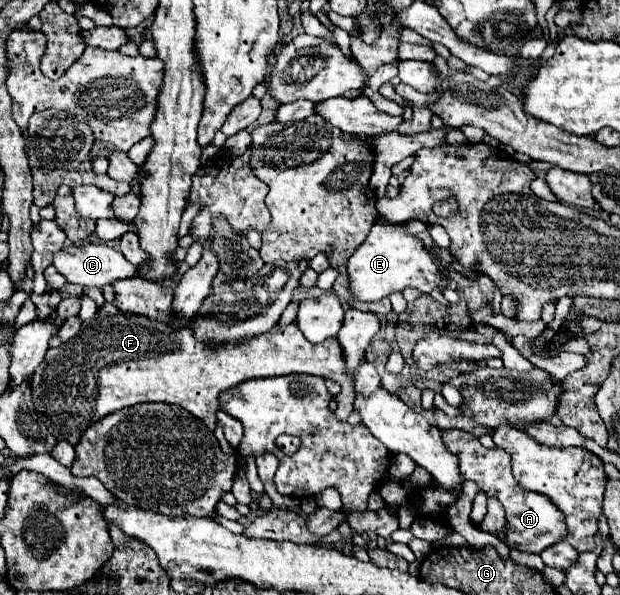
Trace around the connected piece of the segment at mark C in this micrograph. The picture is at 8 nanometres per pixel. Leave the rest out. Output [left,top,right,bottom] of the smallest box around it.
[52,243,136,287]

